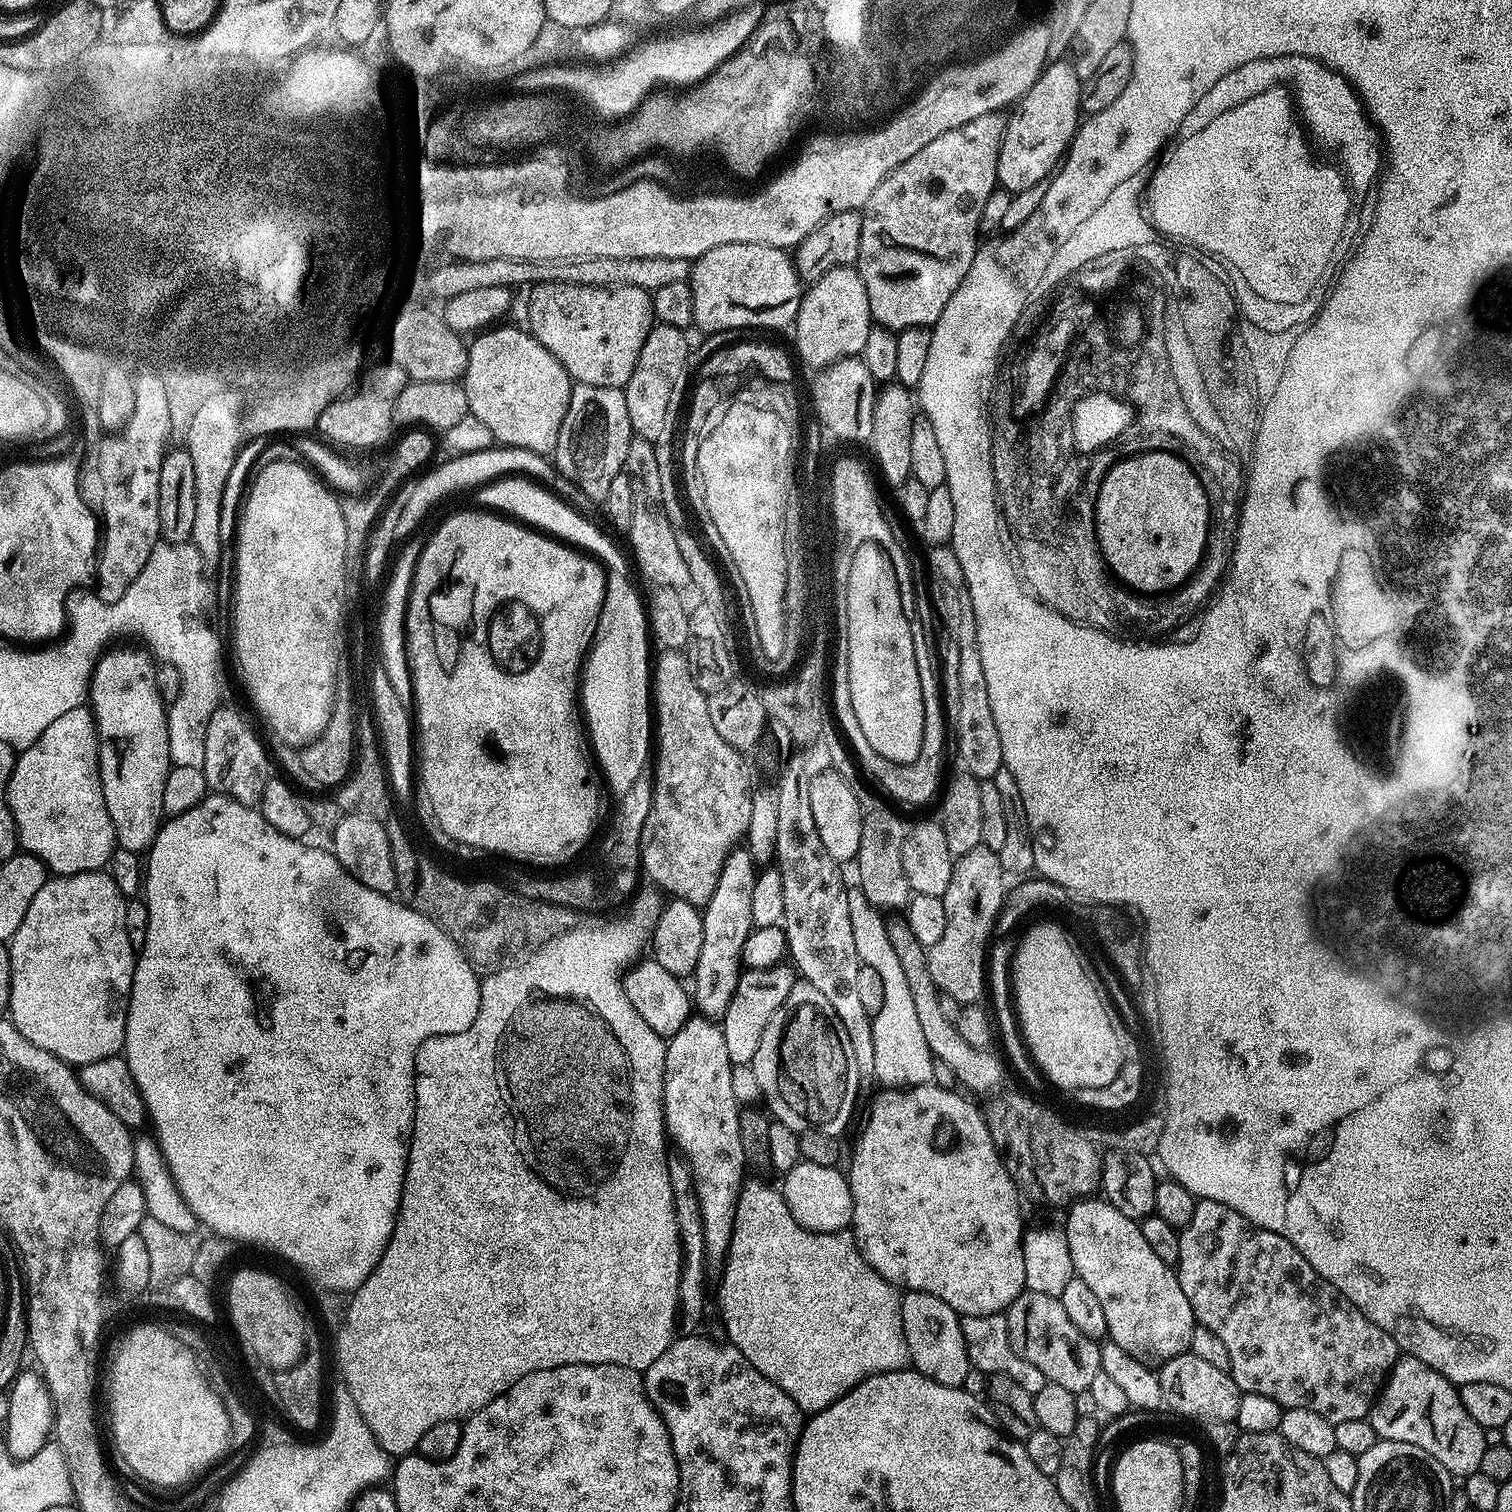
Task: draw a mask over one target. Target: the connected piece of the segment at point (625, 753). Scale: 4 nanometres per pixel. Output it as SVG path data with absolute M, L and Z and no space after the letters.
M527 478L491 481L483 485L475 496L480 503L477 505L507 514L549 537L559 538L591 554L606 569L604 609L600 612L596 638L582 665L582 716L603 783L607 791L609 788L613 792L613 797L620 797L629 789L634 778L645 771L644 763L647 760L649 763L650 741L654 736L654 716L650 711L650 629L646 604L637 585L635 588L628 577L624 556L567 500L560 500Z

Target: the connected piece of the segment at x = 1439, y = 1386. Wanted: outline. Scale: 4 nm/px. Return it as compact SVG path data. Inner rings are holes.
M1407 1354L1401 1355L1389 1372L1384 1387L1380 1389L1380 1394L1372 1405L1370 1419L1379 1439L1410 1442L1410 1446L1426 1450L1430 1458L1442 1462L1445 1473L1453 1478L1463 1478L1479 1472L1482 1454L1488 1448L1483 1440L1484 1429L1478 1426L1478 1422L1474 1422L1474 1418L1470 1418L1470 1414L1466 1414L1466 1406L1462 1406L1459 1387L1442 1374L1438 1374L1438 1370L1426 1366L1426 1362Z

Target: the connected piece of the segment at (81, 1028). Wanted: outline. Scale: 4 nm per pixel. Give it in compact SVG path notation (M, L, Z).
M108 870L53 875L34 894L22 926L8 944L12 1025L34 1046L54 1054L69 1066L115 1056L123 1049L128 1017L128 995L136 969L137 949L126 934L126 900Z

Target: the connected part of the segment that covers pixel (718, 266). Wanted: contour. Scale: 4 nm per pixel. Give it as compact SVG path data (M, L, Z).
M723 244L706 250L691 265L690 287L692 322L704 332L789 327L798 314L802 295L793 257L769 244Z

